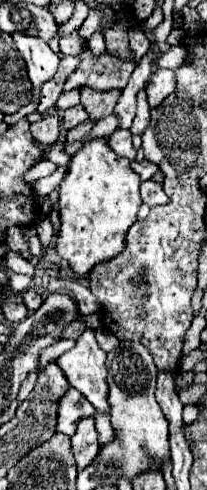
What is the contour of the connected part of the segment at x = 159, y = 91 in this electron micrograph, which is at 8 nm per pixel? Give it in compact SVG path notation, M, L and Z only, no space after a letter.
M154 69L154 73L150 75L150 81L146 85L146 95L148 95L148 103L152 107L160 105L172 91L174 91L174 71L172 69Z

